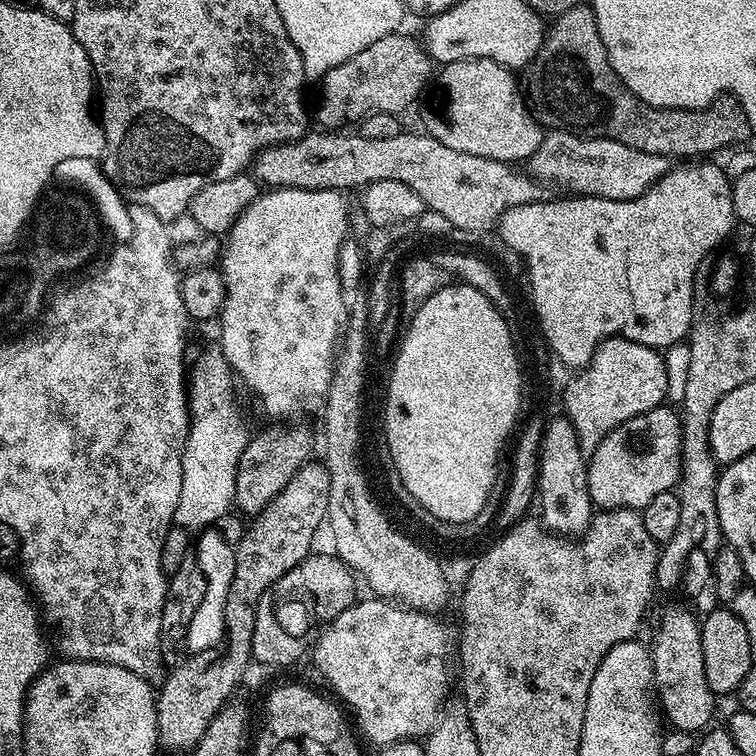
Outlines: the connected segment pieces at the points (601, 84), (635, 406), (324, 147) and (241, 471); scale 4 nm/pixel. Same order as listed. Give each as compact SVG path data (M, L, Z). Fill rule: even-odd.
M581 2L551 23L535 61L526 68L526 100L534 106L541 125L571 129L585 137L603 136L669 158L700 158L703 152L716 152L723 144L739 145L753 135L744 109L736 102L713 102L706 108L655 108L639 100L612 68L591 3Z
M614 336L610 340L604 340L600 344L600 347L596 349L595 354L592 355L592 361L588 363L587 368L583 369L574 378L571 389L567 390L567 403L562 407L578 434L580 448L585 454L594 453L596 447L611 432L617 431L621 426L627 425L635 416L646 414L665 403L664 395L668 392L670 377L665 357L662 358L660 356L663 355L657 349L648 348L645 344L639 344L633 340L626 340L623 336Z
M312 130L302 138L285 144L275 144L262 149L250 165L250 172L261 185L269 189L278 188L344 188L363 189L374 182L402 182L422 198L425 209L442 214L453 229L460 232L484 232L495 225L500 216L509 209L522 204L532 204L541 199L541 185L527 171L515 172L512 164L500 160L478 158L478 154L462 154L462 150L450 150L442 146L430 134L401 130L394 138L366 138L359 134L343 136L340 130Z
M268 428L249 439L236 475L235 507L241 508L248 518L255 518L282 494L282 490L294 478L301 464L309 459L310 432L304 428Z

